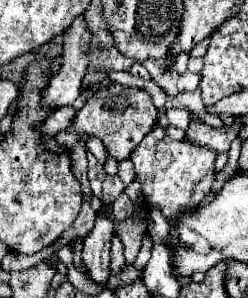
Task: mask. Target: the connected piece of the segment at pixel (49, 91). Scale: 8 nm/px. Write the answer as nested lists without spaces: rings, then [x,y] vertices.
[[[78,16],[64,32],[64,62],[44,90],[44,102],[48,106],[72,106],[74,100],[80,96],[82,78],[88,70],[90,38],[92,34],[84,16]]]

